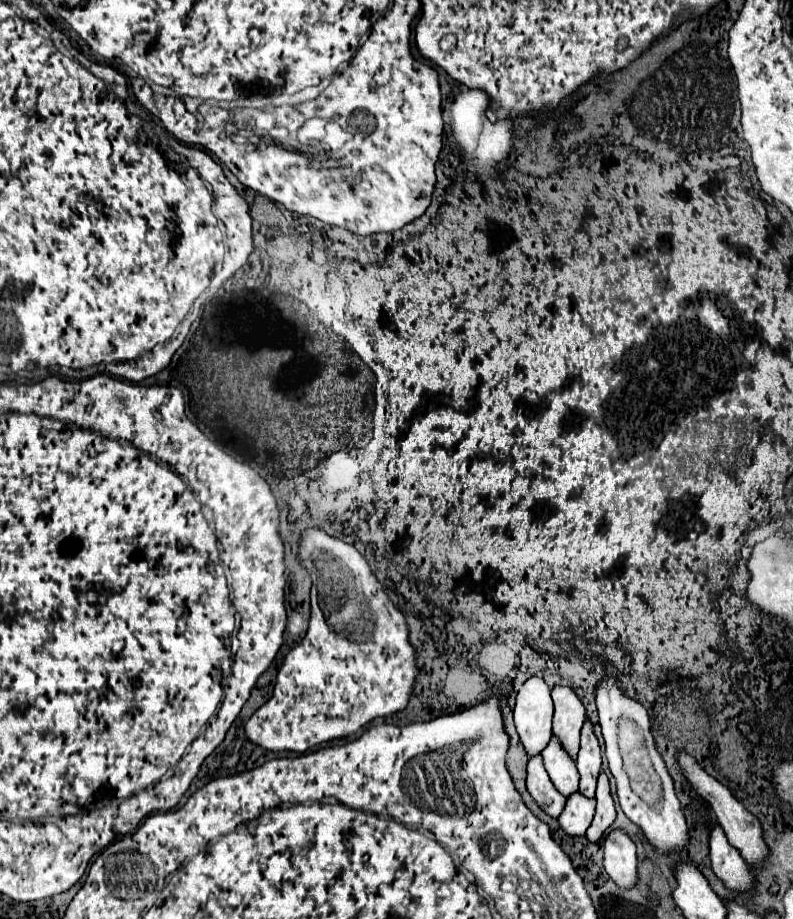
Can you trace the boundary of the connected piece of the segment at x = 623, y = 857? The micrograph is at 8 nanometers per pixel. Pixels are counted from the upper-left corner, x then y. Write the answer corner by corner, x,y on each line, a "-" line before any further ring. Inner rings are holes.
623,829
611,831
603,839
603,865
609,877
623,889
629,889
637,881
637,855
635,843

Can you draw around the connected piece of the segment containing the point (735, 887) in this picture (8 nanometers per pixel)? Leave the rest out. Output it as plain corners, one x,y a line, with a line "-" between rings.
715,825
709,837
711,843
711,867
715,875
727,885
731,891
745,891
753,885
753,875
743,861
739,849
735,849
721,825

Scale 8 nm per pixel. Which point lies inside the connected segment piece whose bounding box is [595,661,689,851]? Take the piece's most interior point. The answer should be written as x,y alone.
645,789

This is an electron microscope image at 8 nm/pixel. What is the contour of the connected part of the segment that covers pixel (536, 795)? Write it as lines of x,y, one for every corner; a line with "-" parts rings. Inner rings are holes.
531,755
527,763
527,789
537,805
551,817
559,817
561,807
565,805
565,797
553,787
549,773
543,767
541,755

